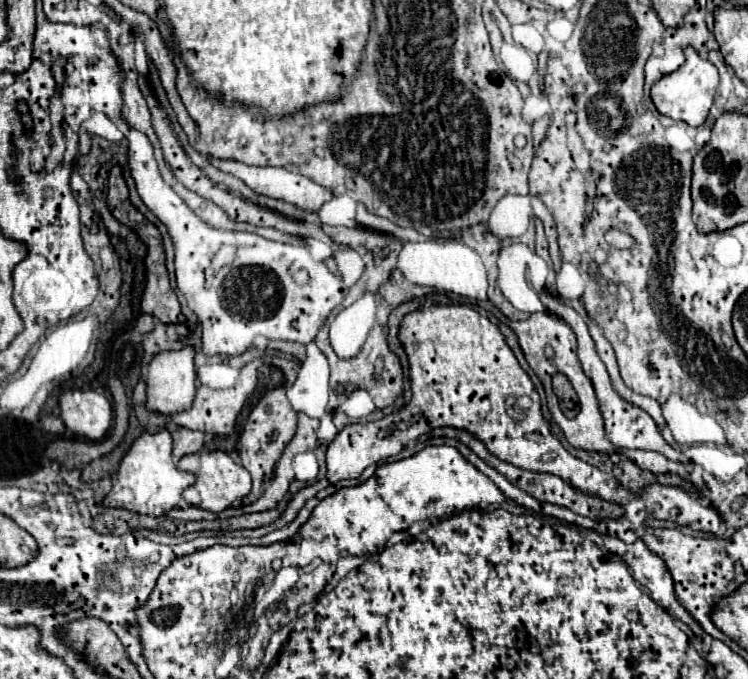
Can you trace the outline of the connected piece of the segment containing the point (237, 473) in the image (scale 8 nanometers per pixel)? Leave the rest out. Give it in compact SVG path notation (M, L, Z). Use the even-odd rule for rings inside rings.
M207 451L207 453L185 455L177 463L177 467L181 471L189 471L189 473L193 473L197 477L197 481L183 491L183 499L189 505L195 505L195 507L205 509L205 511L219 513L223 509L231 507L233 501L247 497L249 491L251 491L251 475L249 475L249 471L243 465L237 465L225 451Z

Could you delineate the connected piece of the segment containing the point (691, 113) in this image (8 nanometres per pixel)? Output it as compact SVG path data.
M693 47L685 49L685 57L687 57L685 65L681 65L675 73L665 75L661 81L657 81L651 87L651 99L661 115L667 115L675 121L685 121L687 125L699 127L705 123L709 115L709 107L713 105L713 95L719 85L719 73L717 73L717 67L701 59Z

